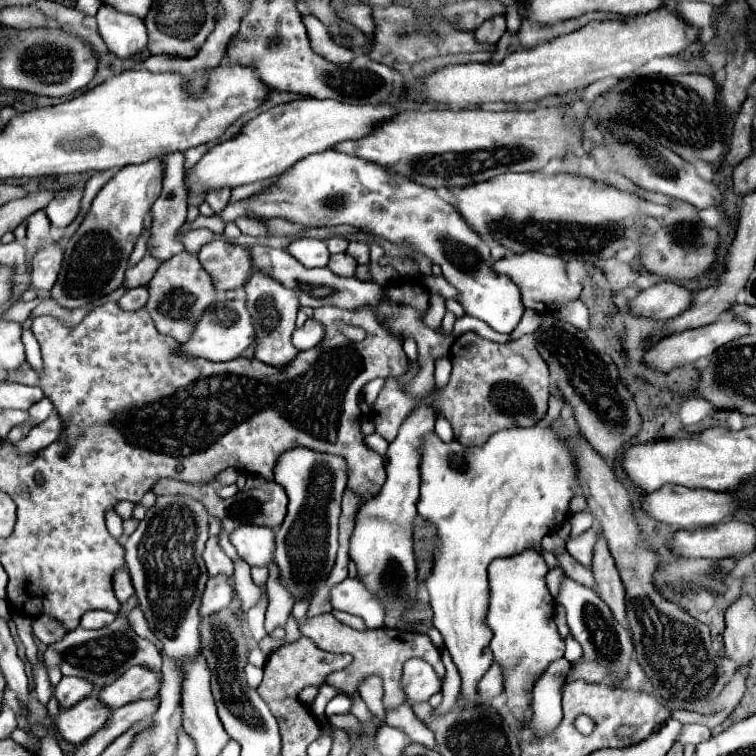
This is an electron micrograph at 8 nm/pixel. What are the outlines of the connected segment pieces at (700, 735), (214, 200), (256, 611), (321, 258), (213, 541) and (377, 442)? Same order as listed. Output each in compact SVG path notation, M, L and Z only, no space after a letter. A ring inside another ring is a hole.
M684 724L680 736L676 738L676 742L680 742L682 746L686 746L686 744L696 746L696 744L708 740L708 738L710 738L710 728L702 726L702 724Z
M222 188L222 190L216 190L216 192L208 192L206 194L206 202L210 204L210 208L214 210L214 214L220 214L226 204L228 204L230 198L230 190L228 188Z
M262 586L262 598L256 606L252 606L246 612L246 620L248 620L248 628L252 632L252 638L258 642L266 636L264 630L264 614L266 614L266 606L268 606L268 594L266 594L266 586Z
M296 238L290 242L288 252L302 262L304 266L326 266L330 252L326 248L324 240L314 240L314 238Z
M208 538L206 550L204 550L204 562L206 562L206 568L208 568L208 574L210 574L210 576L226 574L228 578L232 578L234 564L232 564L232 560L222 552L222 548L218 546L218 538Z
M376 434L364 436L364 444L366 444L370 450L378 452L380 456L386 456L386 450L388 450L388 442L386 442L382 436L376 436Z

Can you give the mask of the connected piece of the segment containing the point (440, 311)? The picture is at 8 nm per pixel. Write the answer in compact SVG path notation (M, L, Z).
M430 294L430 308L424 316L424 324L432 330L438 330L440 324L442 324L442 318L446 314L446 308L444 308L444 298L438 296L438 294Z

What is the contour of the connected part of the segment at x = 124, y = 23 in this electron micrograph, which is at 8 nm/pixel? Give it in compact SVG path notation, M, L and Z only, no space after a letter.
M102 4L98 14L98 32L108 44L108 50L120 58L134 56L146 48L146 26L138 16L118 12L116 8Z

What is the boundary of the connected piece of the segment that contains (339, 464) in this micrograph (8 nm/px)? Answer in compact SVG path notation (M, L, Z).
M296 446L296 448L282 452L282 456L276 460L274 480L286 490L290 504L288 504L288 514L280 526L280 532L276 534L276 556L274 558L280 568L280 578L282 578L284 586L292 592L294 600L308 596L312 592L314 584L324 580L334 566L336 550L338 550L340 494L346 488L346 478L348 478L348 464L342 456L336 456L336 454L324 454L324 452Z

